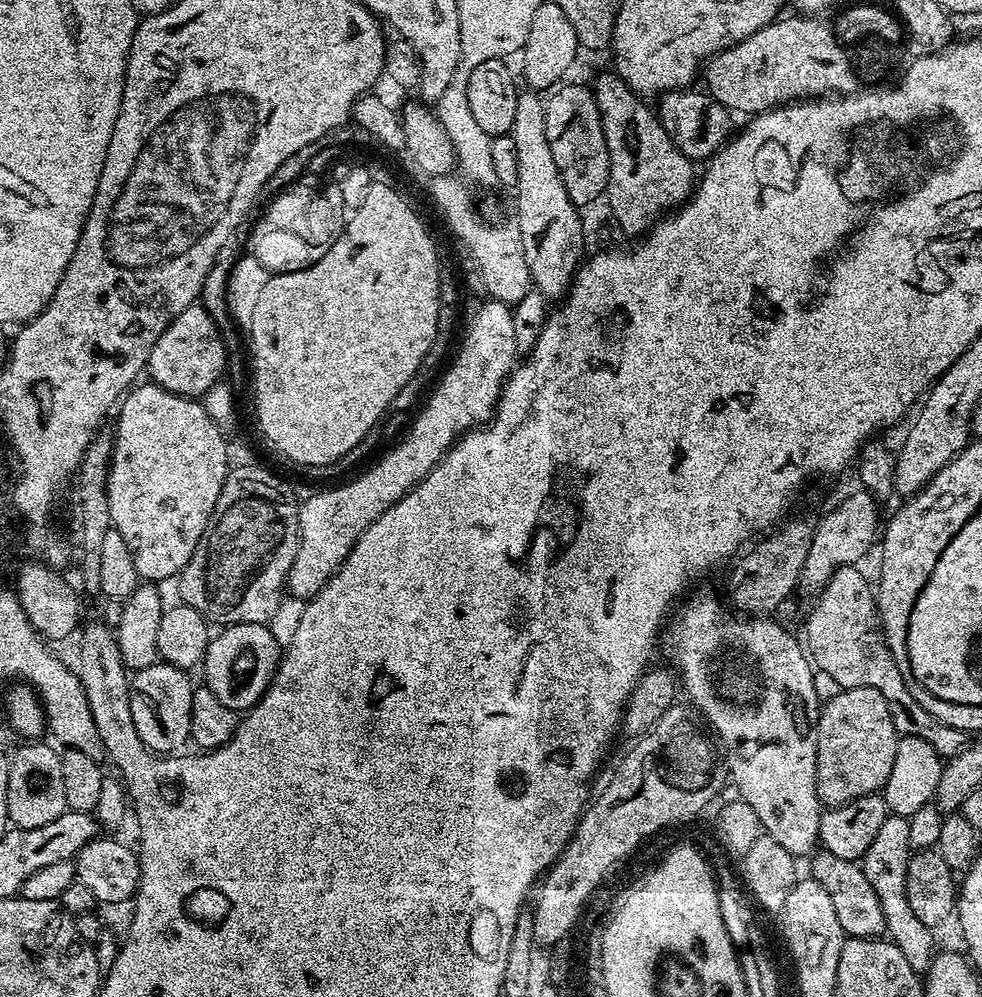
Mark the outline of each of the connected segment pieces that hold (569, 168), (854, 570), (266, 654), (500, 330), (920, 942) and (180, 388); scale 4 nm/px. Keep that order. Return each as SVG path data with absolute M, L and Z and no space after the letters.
M567 84L557 87L544 105L546 142L550 142L550 154L554 154L558 174L562 174L566 194L570 194L576 205L585 206L605 195L608 186L608 151L595 91L580 84Z
M853 566L850 568L839 568L836 571L834 578L830 578L830 582L820 591L819 596L811 601L812 609L808 612L808 625L804 628L805 634L808 635L808 640L806 639L806 651L813 665L815 665L819 671L821 668L834 683L838 684L836 686L839 686L841 689L866 687L868 684L868 660L880 660L880 656L884 656L884 660L888 660L888 648L884 642L884 637L881 635L880 612L876 608L876 594L873 585L871 583L868 585L867 578L859 572L860 570L859 567Z
M230 624L219 629L211 637L204 655L203 683L216 695L222 706L230 706L238 714L247 713L249 708L263 698L276 668L280 664L282 644L276 641L268 624Z
M488 298L479 306L481 308L473 314L464 337L461 340L459 337L456 357L455 352L451 357L452 365L450 360L438 383L427 393L423 401L424 409L422 404L415 413L416 421L405 434L404 441L397 448L390 449L373 468L366 469L361 476L337 488L316 492L308 501L300 504L298 554L294 558L286 585L287 591L293 592L300 602L311 600L323 590L324 583L340 569L360 535L382 513L390 510L390 506L397 504L415 484L425 480L465 432L487 424L496 415L496 403L500 401L504 381L518 360L514 318L512 308L502 301Z
M889 815L886 822L874 834L874 842L870 842L870 850L862 858L862 867L866 874L866 882L874 886L874 894L878 894L878 902L882 906L884 926L892 943L899 946L906 962L918 973L927 973L934 959L932 952L933 929L922 924L921 919L913 913L907 896L907 866L913 850L910 846L910 822L906 816Z
M199 303L190 305L154 342L154 350L150 350L150 358L146 369L151 383L157 384L159 388L170 390L179 396L190 396L193 398L203 397L217 381L225 374L224 351L226 345L220 332L216 329L216 323L210 318L210 314Z

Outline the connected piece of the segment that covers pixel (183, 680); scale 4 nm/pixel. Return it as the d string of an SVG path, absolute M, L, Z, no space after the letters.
M157 662L146 666L141 672L131 677L128 693L130 694L130 714L138 730L140 740L146 745L149 753L172 754L185 743L189 743L190 706L194 681L189 673L173 664Z

